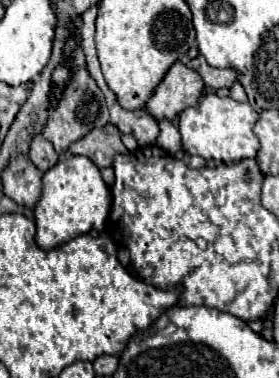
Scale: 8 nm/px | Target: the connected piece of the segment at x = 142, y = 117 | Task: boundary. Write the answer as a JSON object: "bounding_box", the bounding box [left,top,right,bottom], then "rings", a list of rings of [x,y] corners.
{"bounding_box":[104,86,158,146],"rings":[[[104,86],[104,96],[106,96],[106,104],[110,110],[110,122],[122,132],[122,134],[132,134],[140,146],[152,146],[156,142],[158,136],[158,122],[156,118],[152,118],[146,110],[138,110],[138,112],[128,112],[124,110],[114,94]]]}

